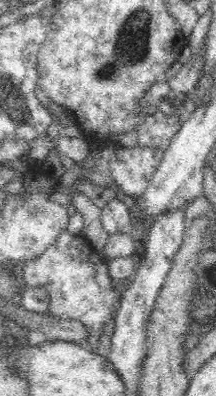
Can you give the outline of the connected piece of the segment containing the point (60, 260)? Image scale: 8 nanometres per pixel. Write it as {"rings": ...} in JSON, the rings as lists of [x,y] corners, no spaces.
{"rings":[[[67,229],[58,234],[57,240],[44,250],[35,260],[29,260],[19,273],[22,277],[24,288],[43,287],[49,292],[51,304],[46,311],[51,316],[61,319],[73,319],[81,321],[83,325],[89,327],[89,340],[86,347],[93,351],[97,347],[99,338],[103,334],[103,327],[112,315],[115,314],[120,307],[120,293],[113,290],[111,277],[109,277],[108,264],[103,260],[101,254],[96,252],[82,235],[76,235]]]}

